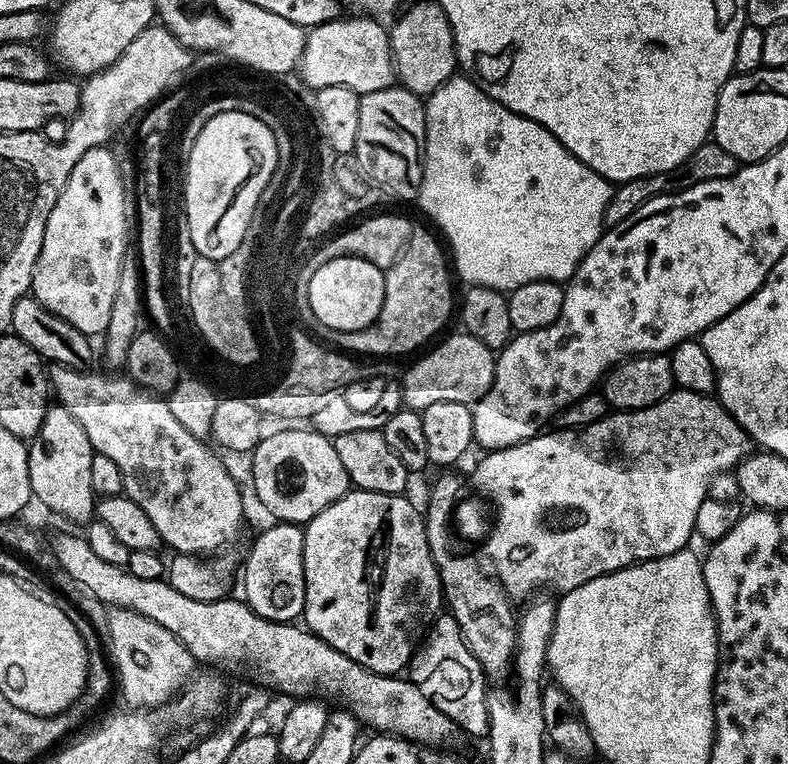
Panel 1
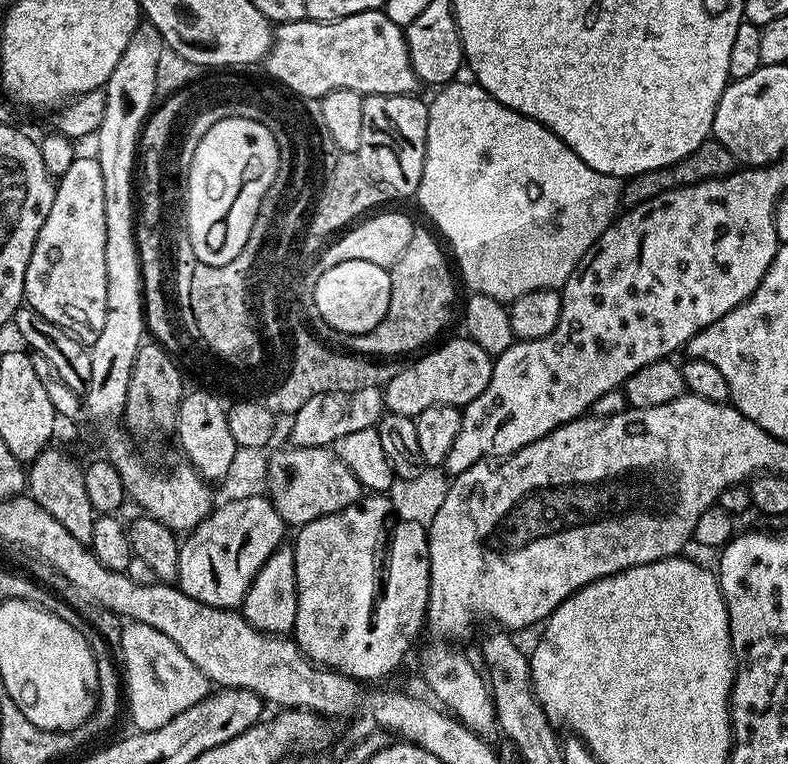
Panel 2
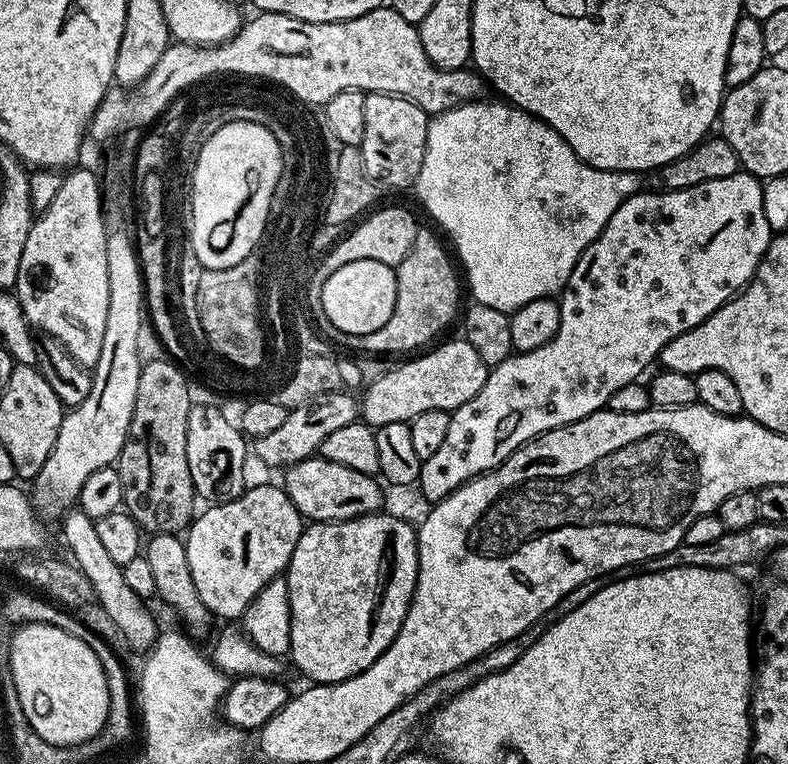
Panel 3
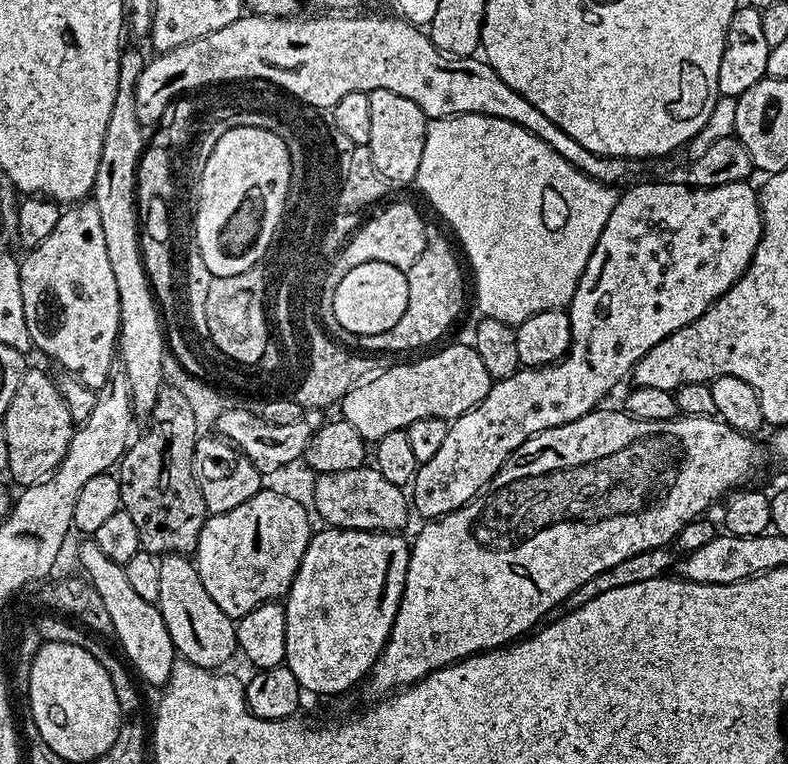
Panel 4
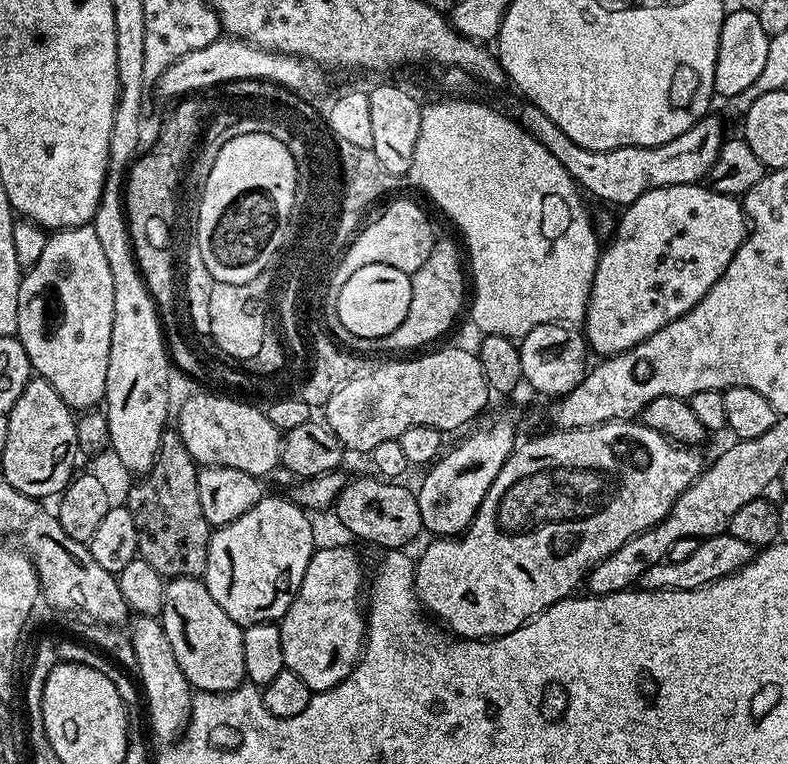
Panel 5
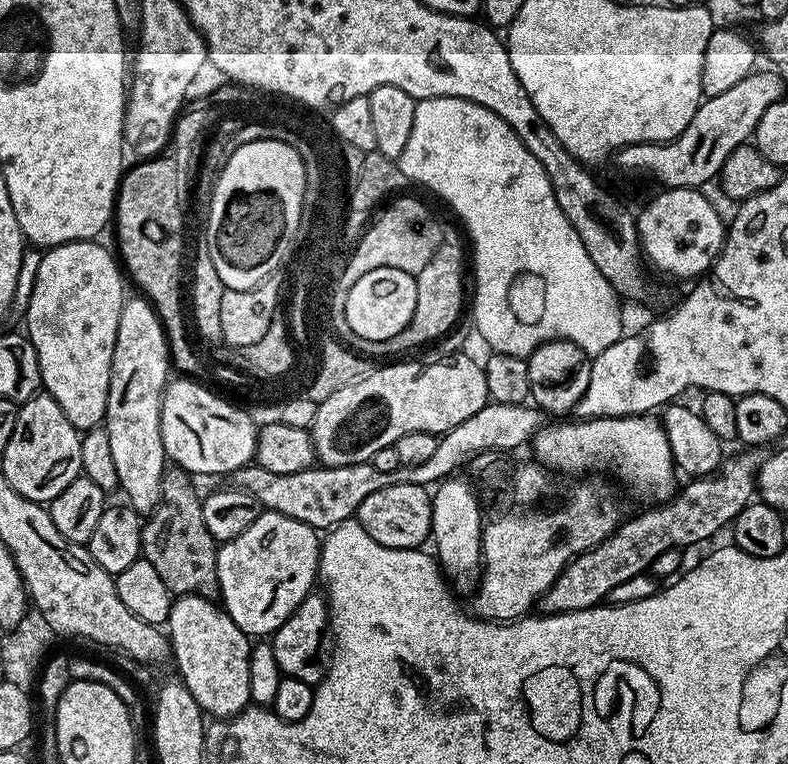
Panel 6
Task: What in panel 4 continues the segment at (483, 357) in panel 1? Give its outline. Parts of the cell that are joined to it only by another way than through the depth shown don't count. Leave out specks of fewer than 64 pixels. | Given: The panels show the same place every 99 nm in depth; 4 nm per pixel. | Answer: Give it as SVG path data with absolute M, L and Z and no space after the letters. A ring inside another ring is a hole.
M449 343L449 348L424 356L413 364L388 366L384 372L377 372L363 383L354 386L340 401L339 415L366 442L375 442L394 434L394 430L407 430L418 418L442 418L449 422L466 414L491 390L494 383L486 374L486 365L473 348L458 343Z

